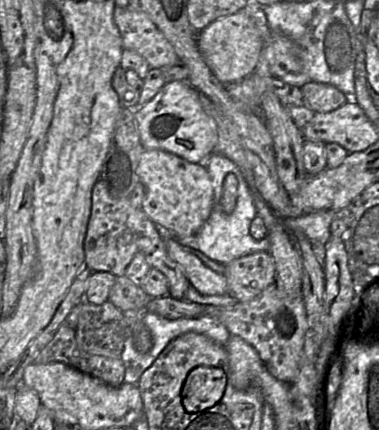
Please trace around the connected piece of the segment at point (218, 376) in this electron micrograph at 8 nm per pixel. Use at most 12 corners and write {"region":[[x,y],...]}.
{"region":[[199,366],[188,374],[182,404],[188,413],[222,398],[225,372]]}

